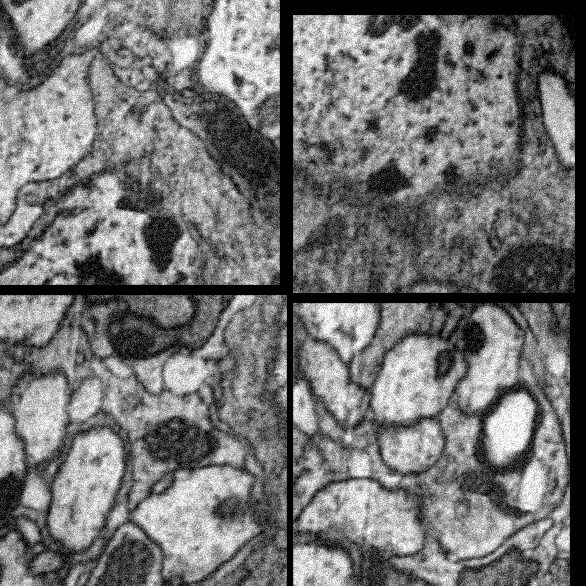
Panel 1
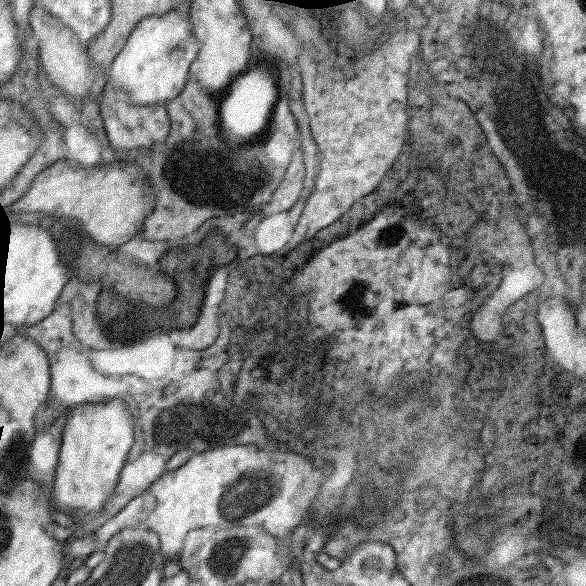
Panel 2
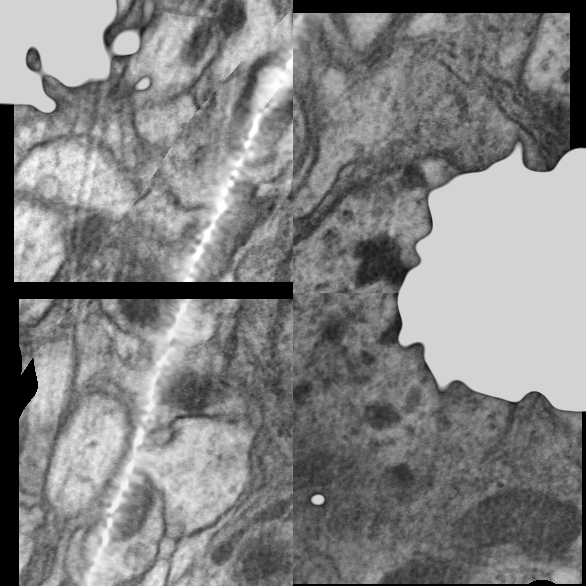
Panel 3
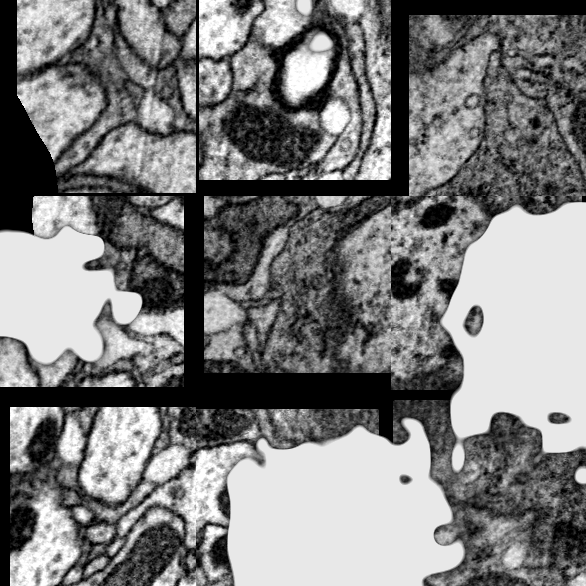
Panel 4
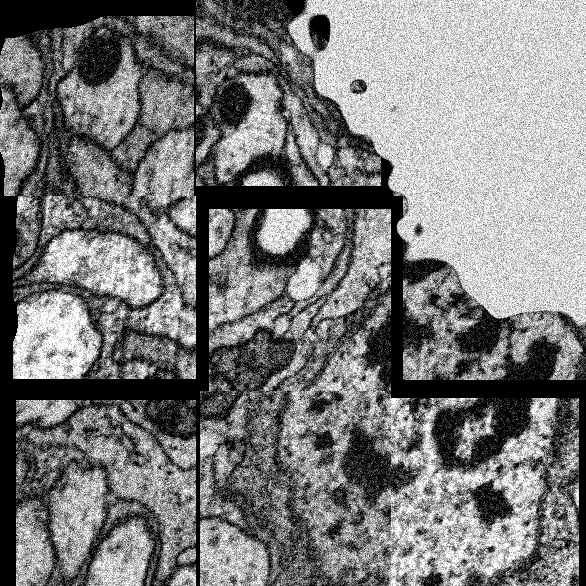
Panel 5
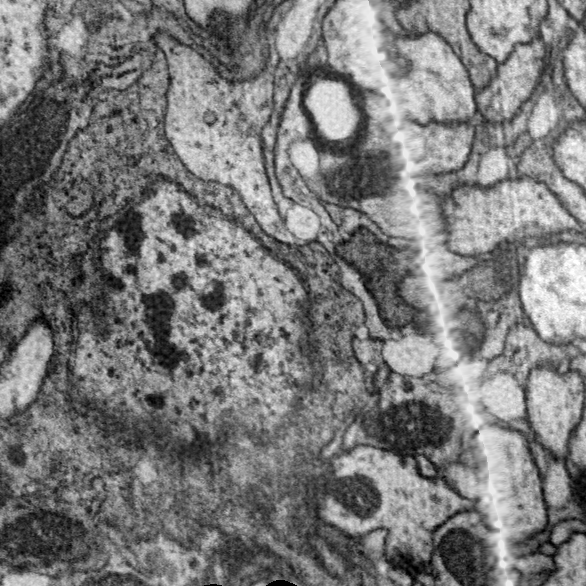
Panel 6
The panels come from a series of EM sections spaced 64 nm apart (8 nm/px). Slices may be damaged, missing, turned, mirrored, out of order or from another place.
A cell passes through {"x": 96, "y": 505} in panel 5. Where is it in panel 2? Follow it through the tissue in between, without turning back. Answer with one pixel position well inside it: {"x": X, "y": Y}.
{"x": 19, "y": 369}

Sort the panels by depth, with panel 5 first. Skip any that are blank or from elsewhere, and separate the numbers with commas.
5, 3, 1, 6, 4, 2

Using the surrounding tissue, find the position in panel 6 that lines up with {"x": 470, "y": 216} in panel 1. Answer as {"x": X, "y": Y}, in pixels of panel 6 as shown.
{"x": 116, "y": 484}

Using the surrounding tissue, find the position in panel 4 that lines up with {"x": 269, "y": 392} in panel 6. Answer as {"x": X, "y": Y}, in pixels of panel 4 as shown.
{"x": 355, "y": 361}

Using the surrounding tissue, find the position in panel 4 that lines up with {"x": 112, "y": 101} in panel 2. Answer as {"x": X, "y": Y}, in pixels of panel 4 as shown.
{"x": 189, "y": 62}

